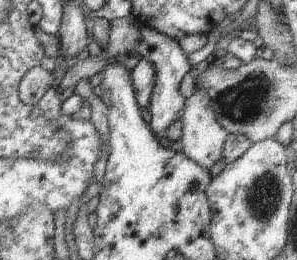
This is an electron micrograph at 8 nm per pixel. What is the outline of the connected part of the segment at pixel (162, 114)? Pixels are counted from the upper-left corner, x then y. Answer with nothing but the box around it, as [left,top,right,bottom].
[132,26,191,134]

